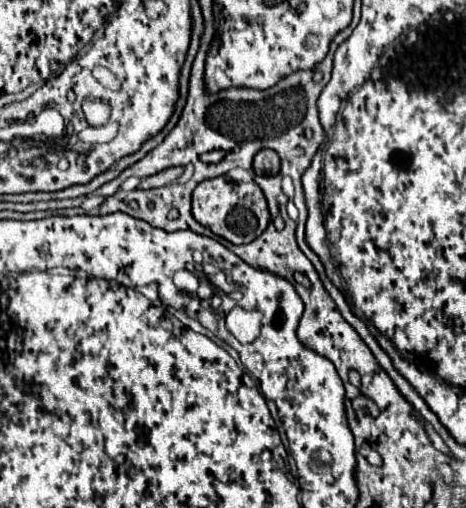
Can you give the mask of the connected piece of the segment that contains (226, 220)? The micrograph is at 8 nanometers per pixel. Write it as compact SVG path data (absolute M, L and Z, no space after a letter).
M219 176L201 182L193 190L193 218L209 228L213 234L233 242L247 244L259 238L271 222L271 214L267 210L267 200L261 188L255 182L235 182L229 176Z

